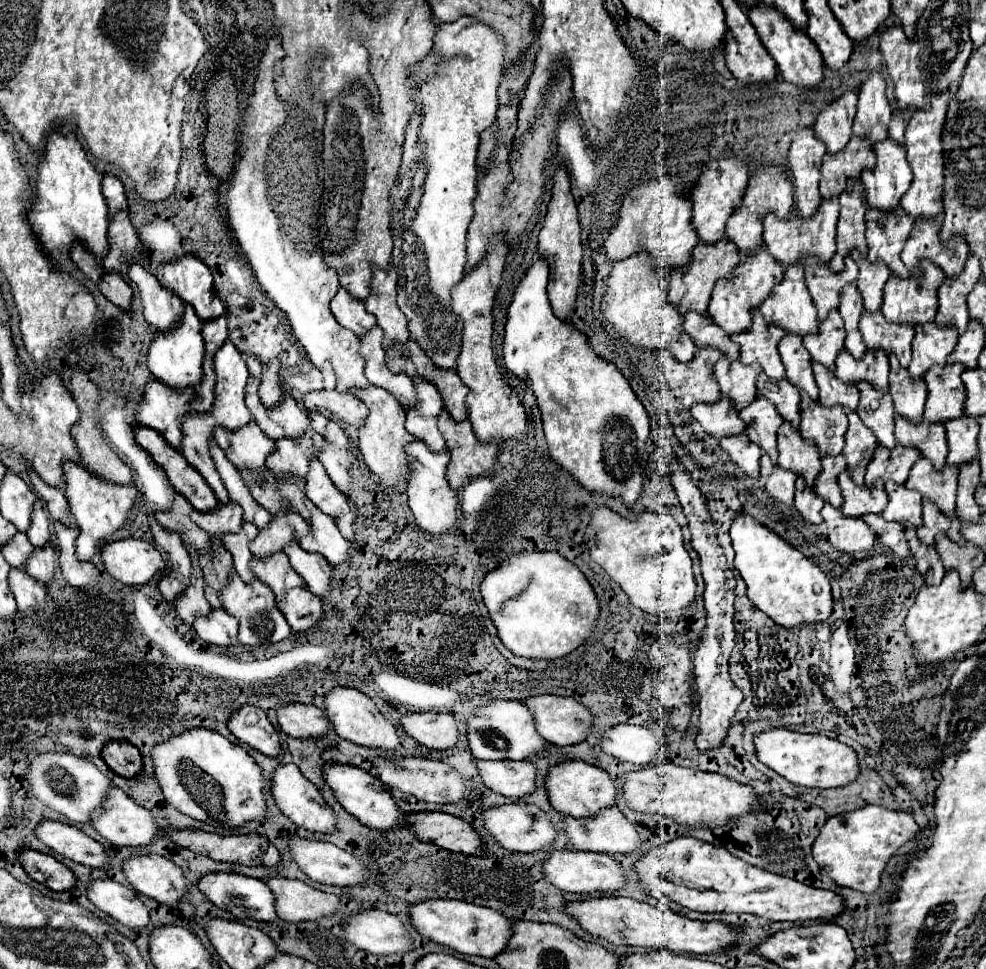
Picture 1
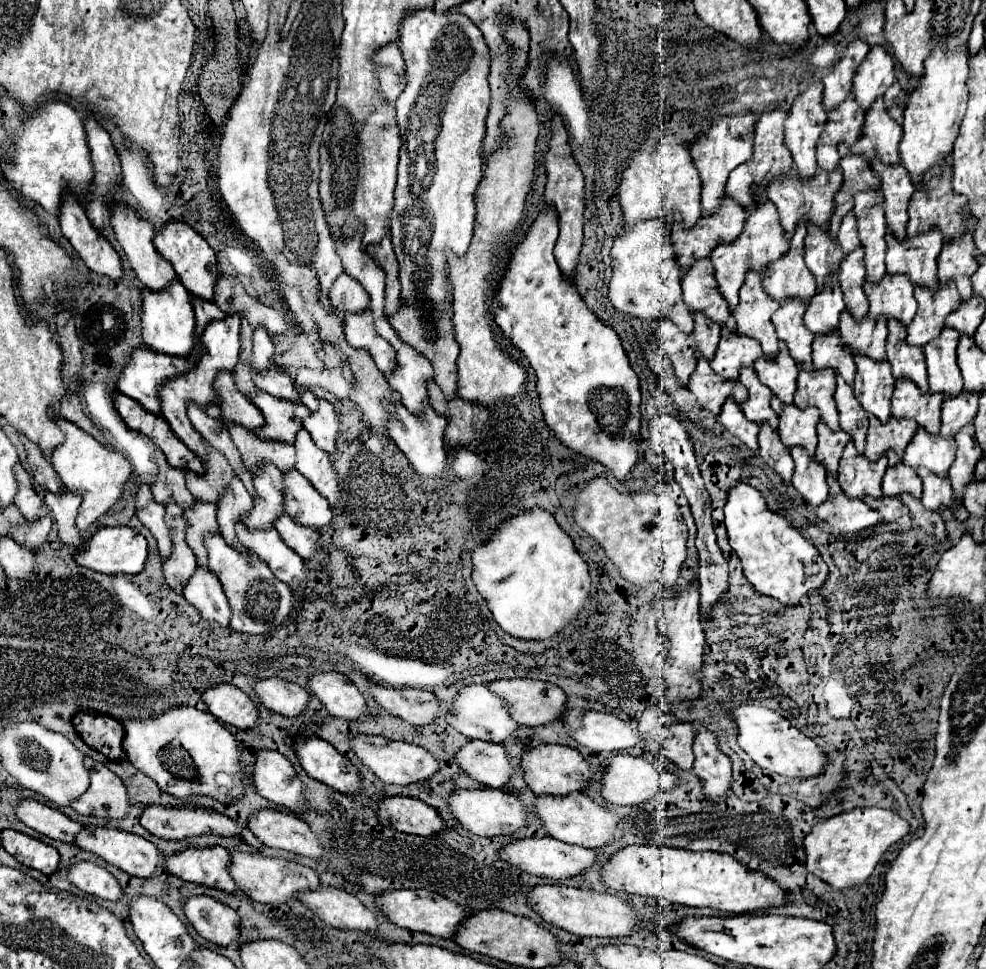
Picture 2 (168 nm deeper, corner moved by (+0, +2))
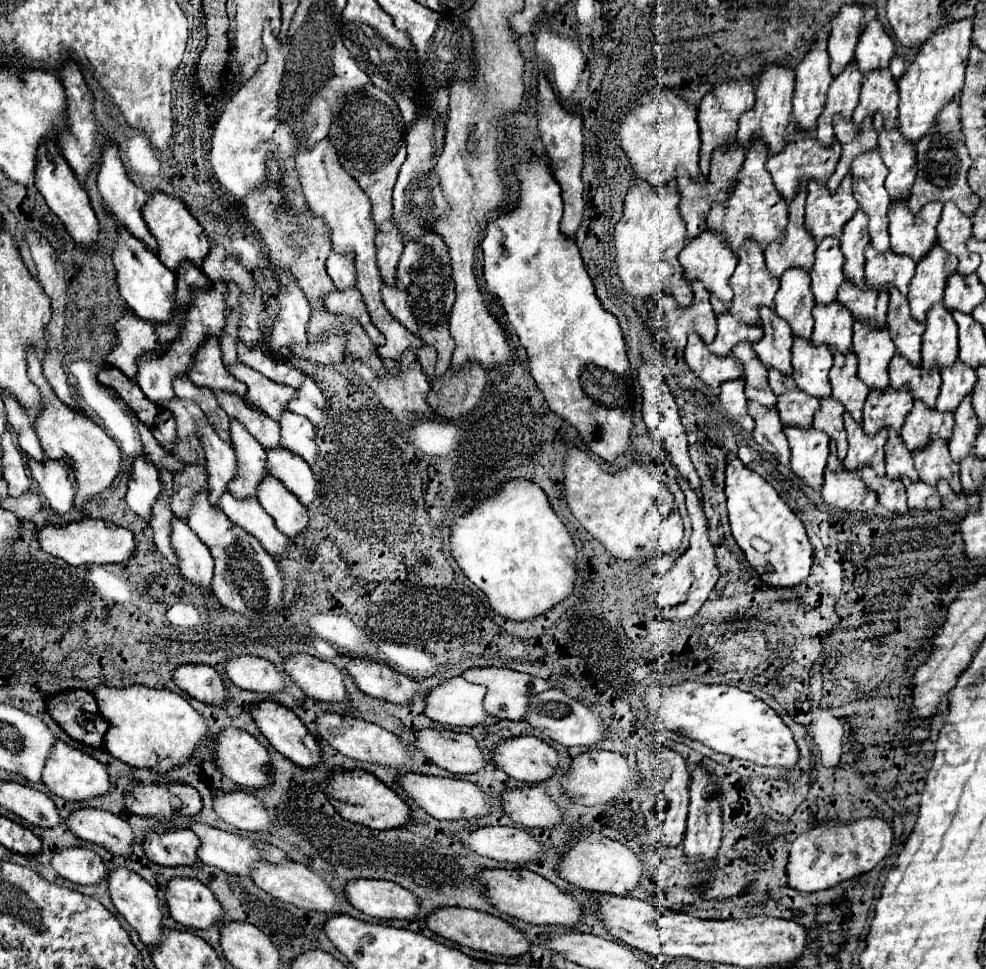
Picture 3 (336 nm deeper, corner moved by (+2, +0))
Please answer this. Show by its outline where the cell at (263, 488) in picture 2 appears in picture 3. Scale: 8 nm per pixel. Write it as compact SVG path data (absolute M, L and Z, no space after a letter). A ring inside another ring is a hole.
M236 419L230 425L230 441L236 451L236 475L228 483L228 491L236 497L256 497L256 487L266 471L266 451Z

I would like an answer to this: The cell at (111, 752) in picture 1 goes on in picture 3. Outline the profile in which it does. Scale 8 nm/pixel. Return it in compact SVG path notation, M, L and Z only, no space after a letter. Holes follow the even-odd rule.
M72 689L46 699L52 719L76 741L90 747L104 747L104 733L108 723L100 717L98 705L90 691Z

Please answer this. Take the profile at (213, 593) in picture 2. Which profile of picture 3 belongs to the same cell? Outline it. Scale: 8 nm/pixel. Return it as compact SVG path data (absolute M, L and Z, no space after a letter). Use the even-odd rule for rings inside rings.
M172 517L170 541L172 541L172 549L174 549L178 563L180 563L180 573L188 581L210 589L212 575L214 575L212 573L214 559L210 555L210 549L188 527L186 519Z

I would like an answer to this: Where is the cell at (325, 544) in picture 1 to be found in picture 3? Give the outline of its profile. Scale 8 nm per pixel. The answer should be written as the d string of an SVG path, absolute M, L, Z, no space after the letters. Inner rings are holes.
M270 447L266 455L266 469L278 479L284 479L284 485L300 499L300 503L310 505L318 493L308 463L286 447Z

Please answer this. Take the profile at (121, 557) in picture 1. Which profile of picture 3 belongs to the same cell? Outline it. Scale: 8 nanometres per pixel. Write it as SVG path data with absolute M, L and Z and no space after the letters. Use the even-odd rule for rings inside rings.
M84 517L82 521L68 523L64 527L60 527L60 525L44 525L36 533L36 539L38 539L42 551L46 551L50 555L56 555L56 557L60 557L60 559L64 559L66 563L72 563L72 565L122 563L122 561L130 559L132 551L136 549L134 535L128 529L118 527L112 521L92 519L92 517Z

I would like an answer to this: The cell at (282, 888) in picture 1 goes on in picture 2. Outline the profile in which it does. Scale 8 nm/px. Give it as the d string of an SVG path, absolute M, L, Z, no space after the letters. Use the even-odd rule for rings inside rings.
M230 851L232 855L232 877L236 885L254 901L266 903L266 905L284 905L292 899L296 899L298 893L304 891L314 891L318 889L320 881L318 875L302 865L296 865L286 859L276 859L276 857L262 857L262 855L252 855L252 853L242 853L242 851Z

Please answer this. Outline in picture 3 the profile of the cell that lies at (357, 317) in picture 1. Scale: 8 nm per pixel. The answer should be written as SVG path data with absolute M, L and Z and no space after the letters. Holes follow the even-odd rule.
M334 249L330 251L330 255L326 259L326 271L332 277L336 289L356 285L356 273L352 267L352 257L354 257L354 253L344 255L344 253L336 253Z

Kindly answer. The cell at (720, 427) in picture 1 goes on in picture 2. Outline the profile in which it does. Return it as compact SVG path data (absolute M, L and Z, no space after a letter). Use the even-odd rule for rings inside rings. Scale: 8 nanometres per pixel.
M698 357L694 377L690 377L688 389L696 395L698 405L704 411L720 415L726 399L734 399L736 405L744 405L748 399L746 387L740 383L728 383L718 373L714 373L704 357Z

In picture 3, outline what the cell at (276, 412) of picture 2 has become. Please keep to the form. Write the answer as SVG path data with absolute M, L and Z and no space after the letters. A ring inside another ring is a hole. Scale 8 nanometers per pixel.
M234 363L232 367L228 365L228 371L244 381L248 385L248 393L246 393L246 401L262 411L266 411L266 415L270 415L272 419L278 421L280 411L286 409L286 403L294 397L296 389L290 385L282 385L282 383L272 383L270 379L266 379L264 375L260 375L258 371L254 371L252 367L244 365L244 363Z

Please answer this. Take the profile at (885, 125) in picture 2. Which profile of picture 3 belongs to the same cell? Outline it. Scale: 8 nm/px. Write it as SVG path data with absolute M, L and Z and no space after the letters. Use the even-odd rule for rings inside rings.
M890 69L870 71L862 77L860 103L852 115L852 121L860 125L866 117L872 117L876 111L880 111L884 115L884 125L892 129L898 117L898 101L898 85Z

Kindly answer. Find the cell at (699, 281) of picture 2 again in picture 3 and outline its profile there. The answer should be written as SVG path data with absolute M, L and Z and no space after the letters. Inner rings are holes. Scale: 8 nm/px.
M702 231L696 239L692 239L678 255L678 261L680 265L684 267L684 275L688 281L692 279L700 279L706 289L710 293L714 293L718 299L724 301L724 305L730 305L732 301L732 289L728 285L728 277L732 275L732 271L736 269L736 263L738 263L738 255L732 251L732 247L726 243L724 235L722 233L716 233L716 231Z

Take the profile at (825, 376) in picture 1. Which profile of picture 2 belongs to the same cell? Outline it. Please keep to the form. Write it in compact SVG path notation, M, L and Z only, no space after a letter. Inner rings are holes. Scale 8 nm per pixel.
M834 333L834 337L814 337L812 363L818 371L832 369L848 385L854 383L856 363L850 357L850 353L846 353L846 349L842 349L842 345L838 345L838 333Z

